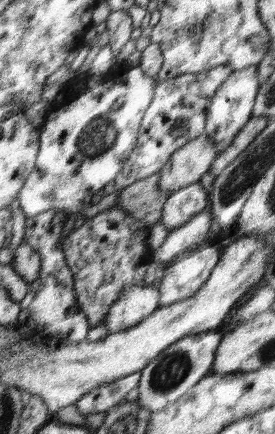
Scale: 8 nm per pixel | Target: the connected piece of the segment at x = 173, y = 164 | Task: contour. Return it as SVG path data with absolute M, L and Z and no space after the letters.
M207 135L201 136L172 155L159 172L160 187L171 192L188 187L201 180L216 160L216 142Z

